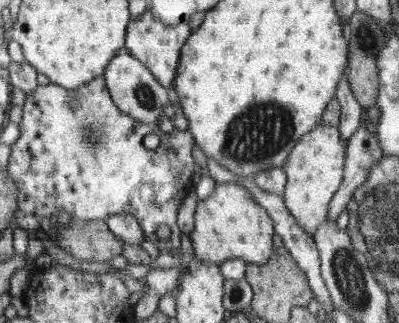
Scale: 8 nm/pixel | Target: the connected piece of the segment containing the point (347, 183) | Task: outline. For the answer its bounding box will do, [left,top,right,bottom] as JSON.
[328,121,383,220]

